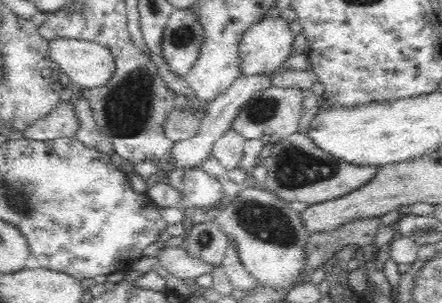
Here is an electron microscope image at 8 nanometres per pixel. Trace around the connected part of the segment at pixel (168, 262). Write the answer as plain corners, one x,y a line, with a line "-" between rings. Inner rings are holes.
164,247
156,257
158,265
167,270
175,278
194,283
196,278
212,273
216,265
190,256
183,247

